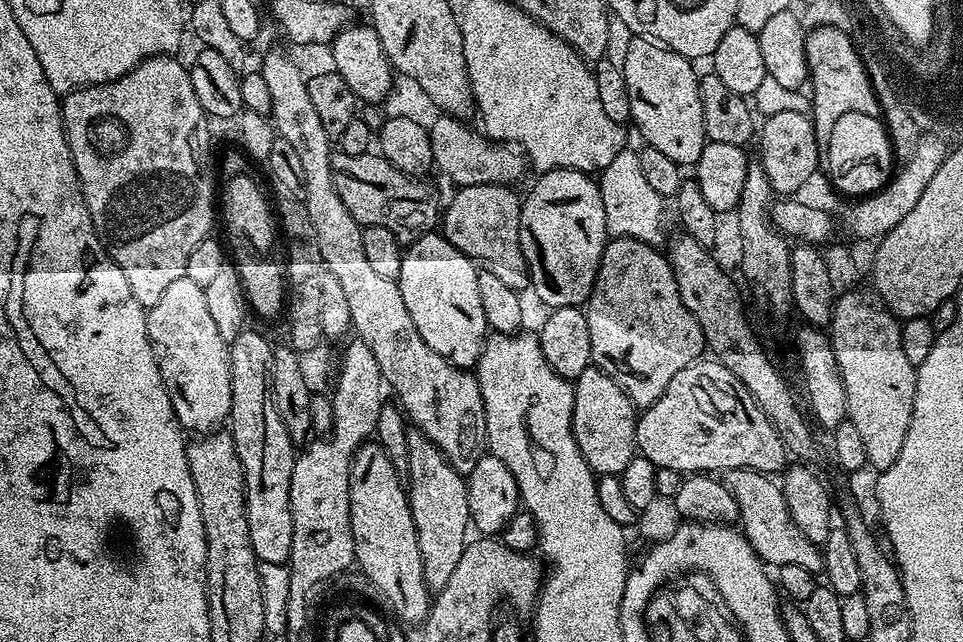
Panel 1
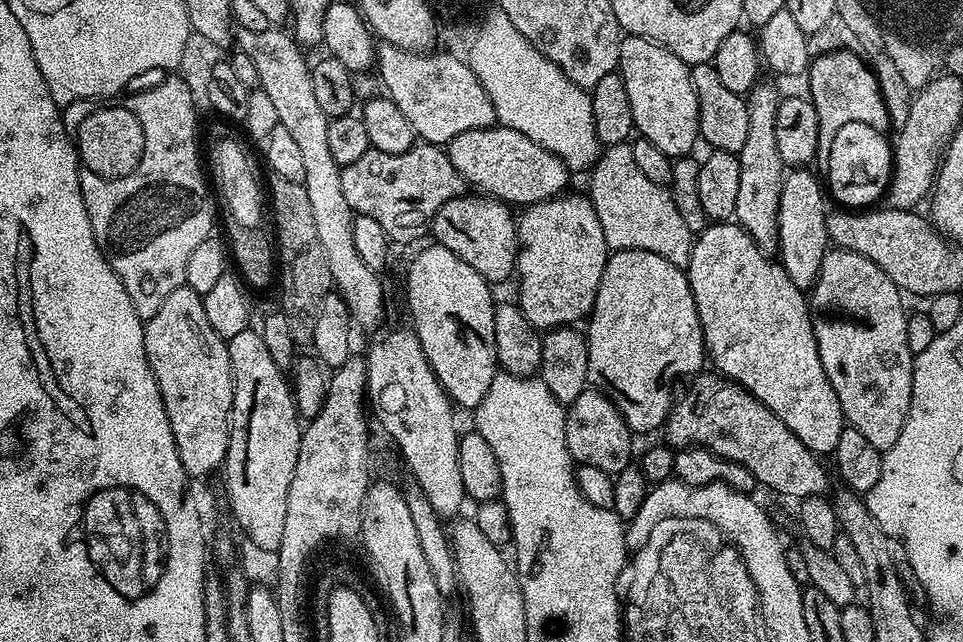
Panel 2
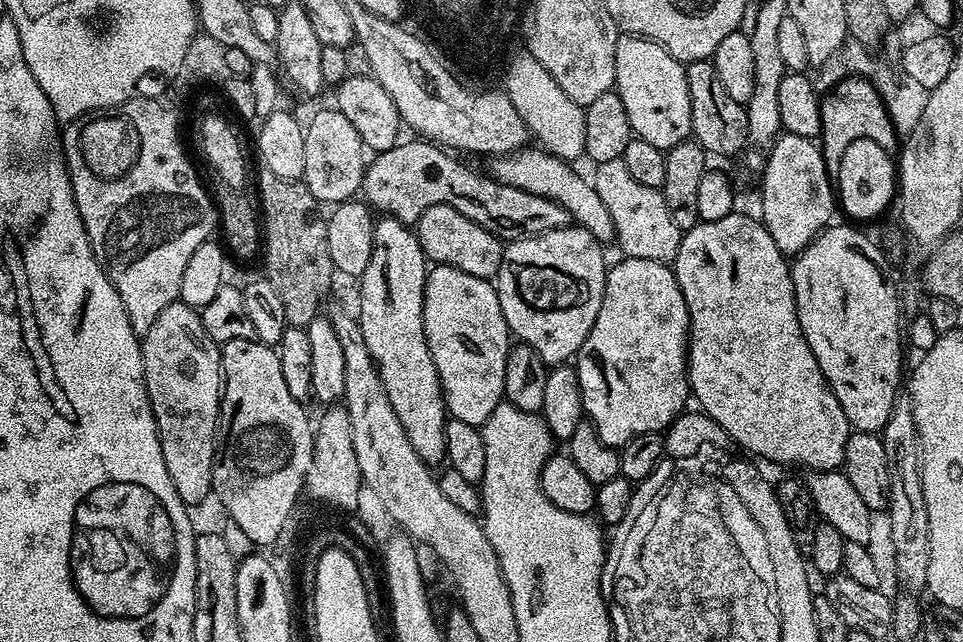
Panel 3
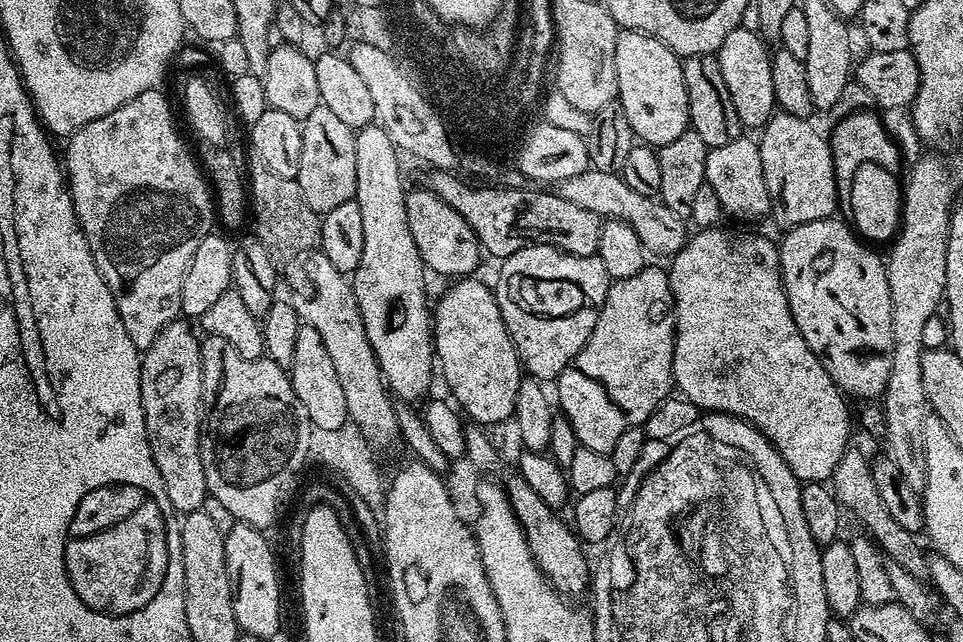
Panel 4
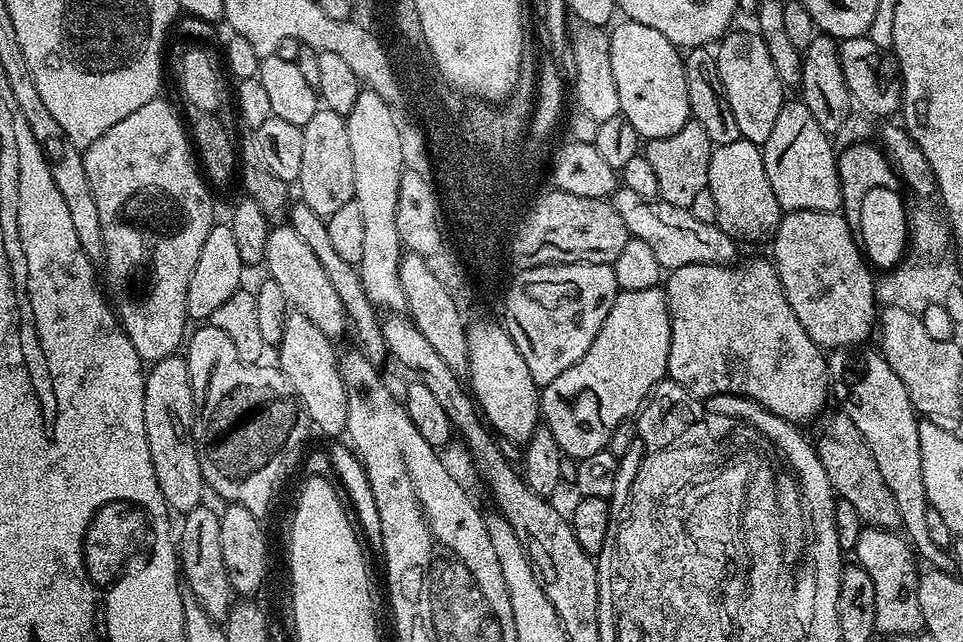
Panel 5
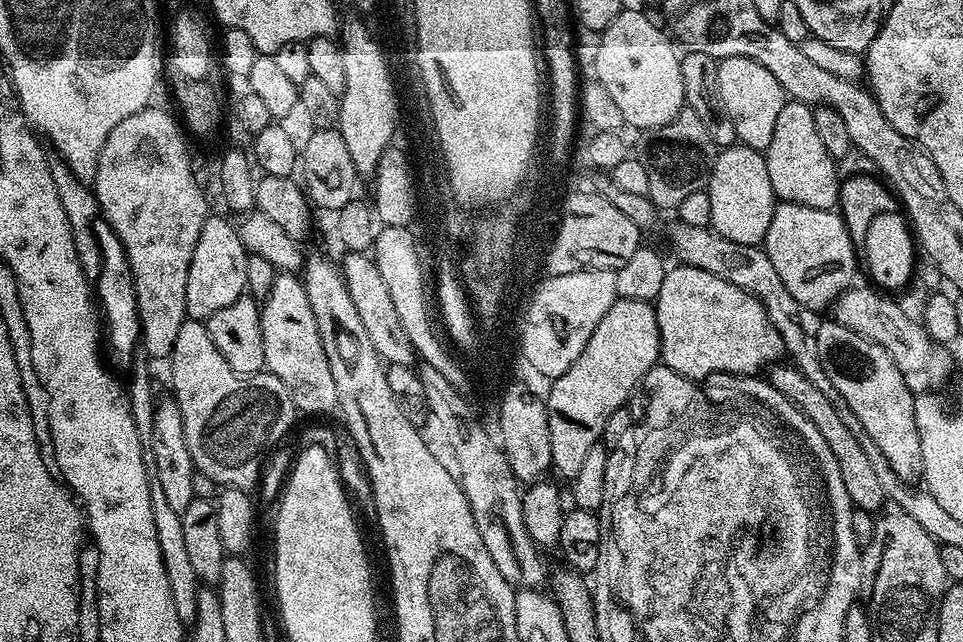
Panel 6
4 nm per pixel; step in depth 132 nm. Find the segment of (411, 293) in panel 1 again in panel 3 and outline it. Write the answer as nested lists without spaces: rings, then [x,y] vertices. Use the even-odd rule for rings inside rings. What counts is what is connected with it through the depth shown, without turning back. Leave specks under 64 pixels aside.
[[[437,264],[429,267],[424,287],[424,333],[430,346],[430,358],[434,358],[434,366],[438,370],[447,415],[458,422],[483,426],[486,418],[490,418],[504,400],[506,354],[510,347],[510,333],[498,302],[495,283],[466,274],[466,270],[458,270],[454,266]]]

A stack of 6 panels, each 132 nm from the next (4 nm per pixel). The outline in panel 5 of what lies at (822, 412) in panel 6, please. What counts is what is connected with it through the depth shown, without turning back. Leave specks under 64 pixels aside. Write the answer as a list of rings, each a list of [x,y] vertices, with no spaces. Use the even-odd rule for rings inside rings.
[[[839,410],[825,411],[819,417],[820,429],[814,435],[814,443],[818,458],[822,458],[822,467],[826,469],[826,478],[830,478],[830,486],[836,491],[839,499],[850,502],[854,510],[858,510],[858,518],[867,527],[896,530],[901,527],[898,505],[894,503],[894,494],[890,494],[890,486],[882,478],[878,470],[878,462],[874,462],[874,454],[870,454],[870,446],[866,446],[866,438],[858,431],[858,426],[846,418]]]

